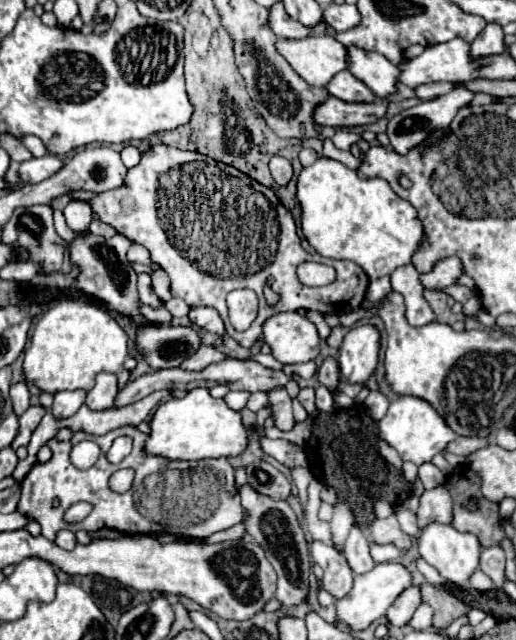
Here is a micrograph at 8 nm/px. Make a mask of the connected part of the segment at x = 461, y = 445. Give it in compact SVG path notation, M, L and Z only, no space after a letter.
M456 437L448 447L446 451L448 453L454 453L454 455L470 455L472 451L480 449L488 445L488 439L466 439L466 437Z

